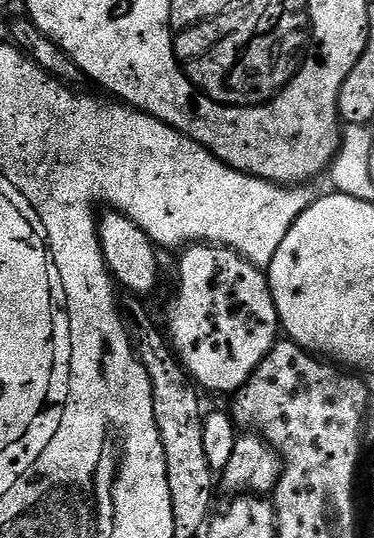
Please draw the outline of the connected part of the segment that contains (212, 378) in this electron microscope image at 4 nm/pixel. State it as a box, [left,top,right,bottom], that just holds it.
[168,244,279,394]

